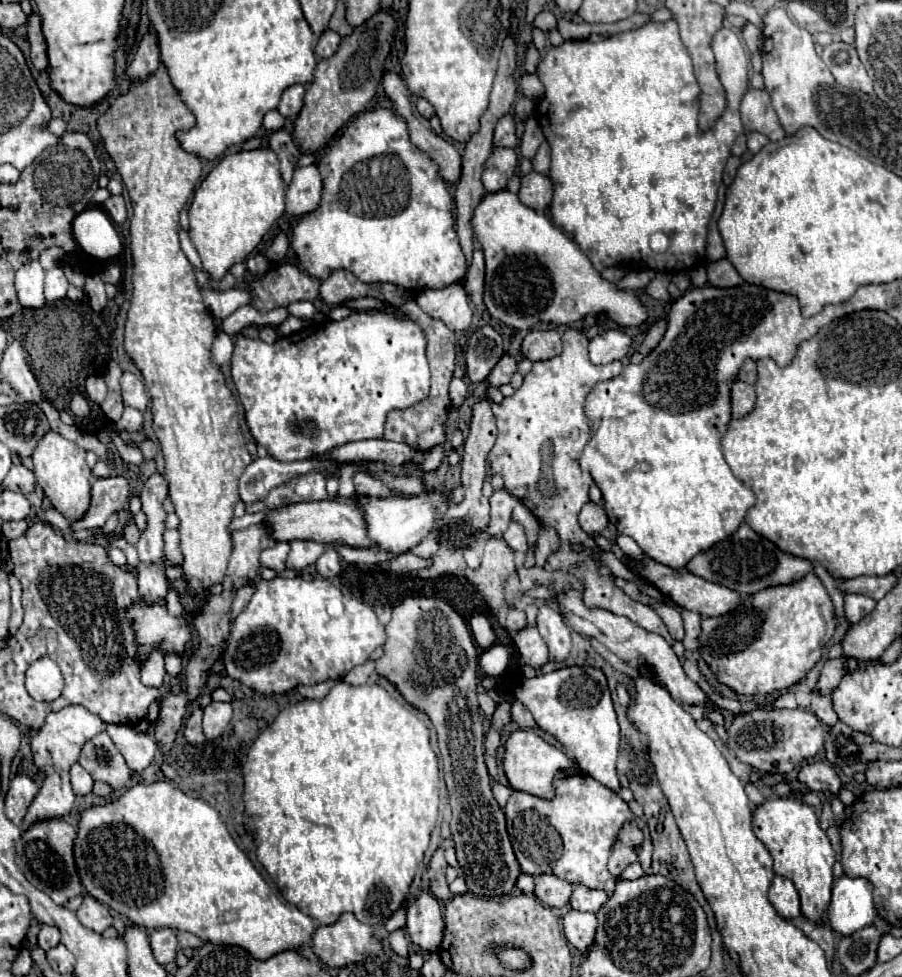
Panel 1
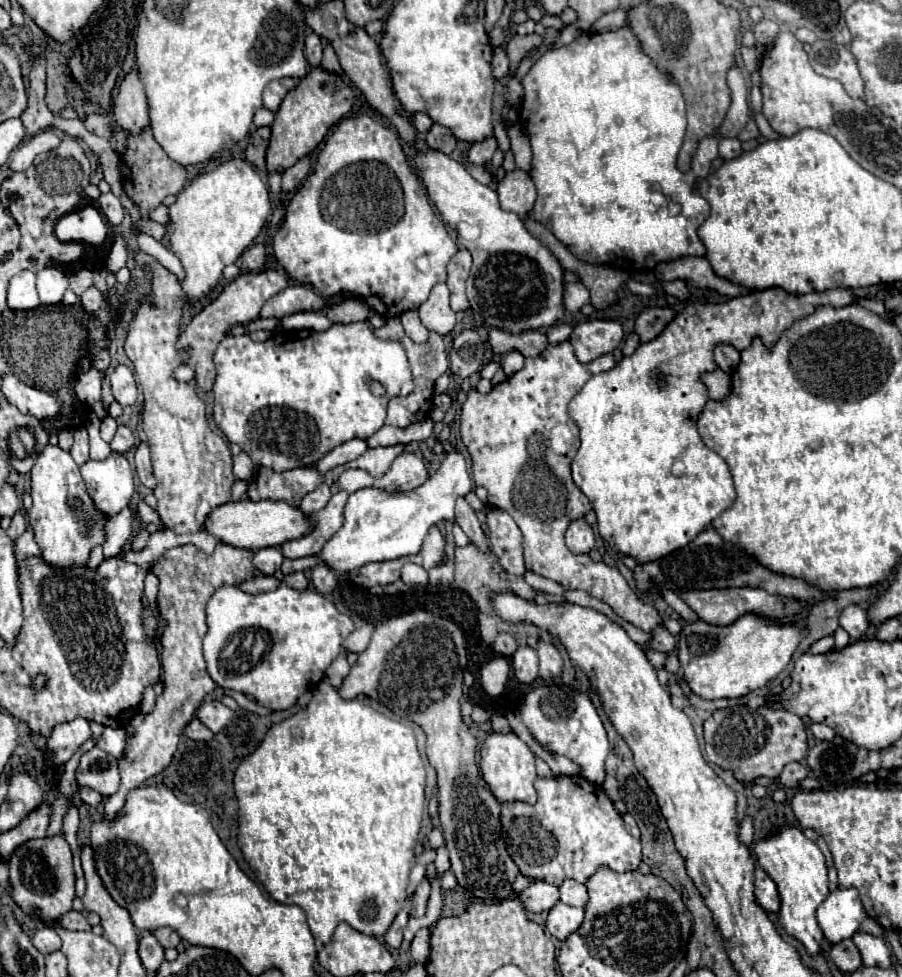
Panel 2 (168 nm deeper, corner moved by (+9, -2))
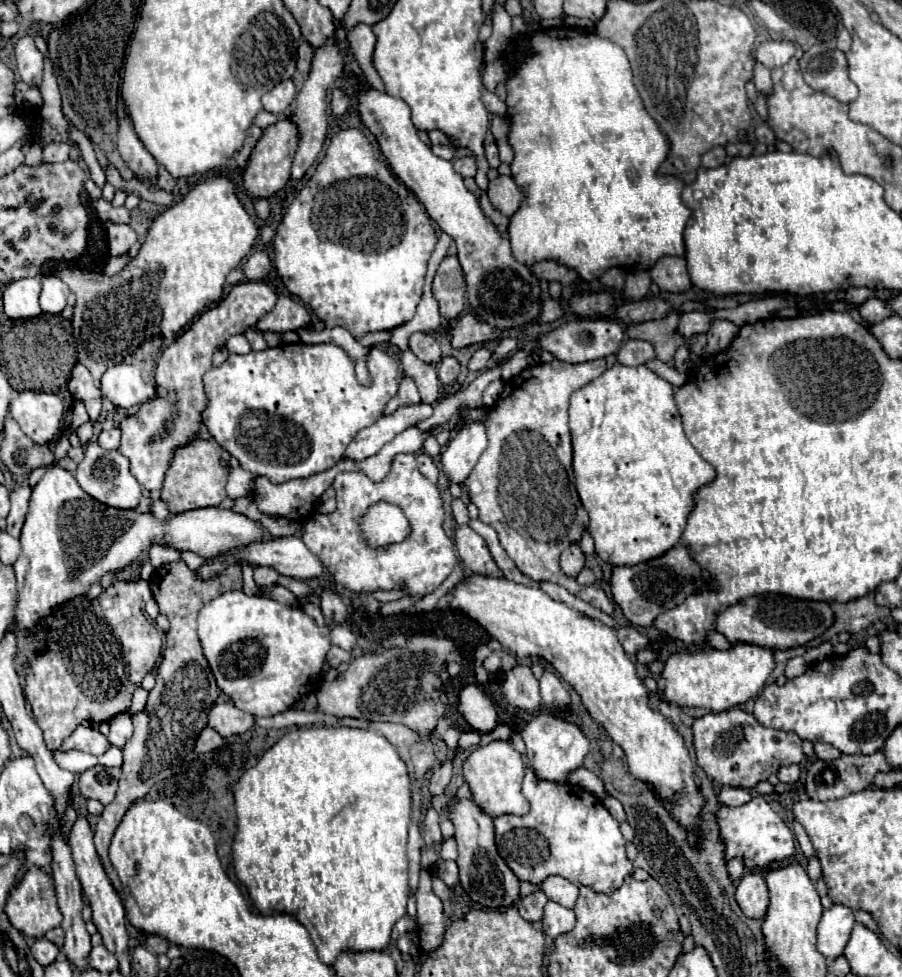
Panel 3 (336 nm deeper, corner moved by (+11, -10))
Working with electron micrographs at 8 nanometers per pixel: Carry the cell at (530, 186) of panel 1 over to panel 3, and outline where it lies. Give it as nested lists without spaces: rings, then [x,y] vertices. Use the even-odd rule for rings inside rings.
[[[498,176],[488,182],[488,200],[504,216],[512,216],[522,202],[522,192],[510,176]]]

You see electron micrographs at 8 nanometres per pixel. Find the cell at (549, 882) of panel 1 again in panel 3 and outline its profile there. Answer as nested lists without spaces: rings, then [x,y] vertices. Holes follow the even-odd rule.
[[[538,890],[538,892],[534,892],[534,894],[526,896],[526,898],[520,898],[516,902],[516,908],[518,908],[518,912],[520,912],[520,916],[524,920],[538,922],[538,920],[542,920],[542,908],[544,908],[546,902],[548,902],[548,898],[544,896],[544,892]]]

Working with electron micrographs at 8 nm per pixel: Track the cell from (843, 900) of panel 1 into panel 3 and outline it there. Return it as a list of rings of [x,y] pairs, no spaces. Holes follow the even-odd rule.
[[[834,904],[830,910],[824,910],[822,920],[818,924],[818,950],[824,958],[838,958],[848,940],[854,926],[854,914],[848,906]]]

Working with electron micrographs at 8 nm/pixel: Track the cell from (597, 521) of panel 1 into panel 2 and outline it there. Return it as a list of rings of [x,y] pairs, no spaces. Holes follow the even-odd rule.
[[[572,520],[566,530],[566,544],[572,552],[590,552],[594,548],[594,528],[584,520]]]

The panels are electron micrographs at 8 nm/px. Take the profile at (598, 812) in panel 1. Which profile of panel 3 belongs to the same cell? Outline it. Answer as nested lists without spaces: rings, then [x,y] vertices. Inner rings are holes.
[[[526,770],[522,794],[530,802],[528,814],[494,818],[498,854],[518,880],[540,886],[548,876],[558,874],[572,880],[576,886],[612,894],[620,888],[624,878],[634,872],[634,866],[624,852],[626,840],[620,834],[620,824],[590,792],[584,792],[574,784],[538,780],[532,770]]]

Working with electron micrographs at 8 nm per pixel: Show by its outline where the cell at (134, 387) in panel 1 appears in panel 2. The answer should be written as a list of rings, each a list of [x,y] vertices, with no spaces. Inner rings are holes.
[[[126,366],[114,368],[114,372],[110,376],[110,384],[112,384],[114,400],[120,406],[132,406],[136,402],[136,398],[138,398],[136,380],[134,380],[134,374],[130,372],[130,368],[126,368]]]

